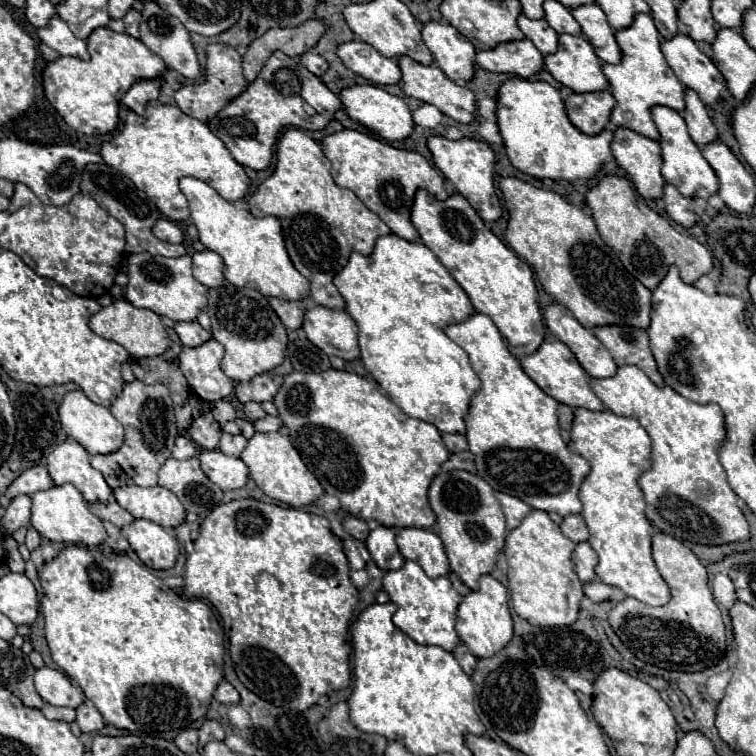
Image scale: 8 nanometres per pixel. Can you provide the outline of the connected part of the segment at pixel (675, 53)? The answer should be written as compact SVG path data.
M679 33L675 39L663 41L661 51L677 79L687 89L693 89L705 107L711 107L721 99L725 79L717 65L697 49L691 37Z

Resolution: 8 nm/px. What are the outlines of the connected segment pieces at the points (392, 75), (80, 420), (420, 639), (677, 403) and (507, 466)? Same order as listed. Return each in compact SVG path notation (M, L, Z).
M349 41L339 45L339 59L363 79L377 85L395 85L401 81L401 69L397 59L387 59L371 45L363 41Z
M69 391L59 405L59 417L61 417L61 427L63 431L73 437L77 443L81 443L91 455L95 453L113 453L123 445L123 425L111 415L111 411L103 405L93 403L91 399L85 397L83 391Z
M405 561L399 571L385 573L383 589L399 607L393 615L393 623L403 633L407 633L419 645L435 645L453 653L453 649L459 645L459 637L455 631L455 613L461 603L461 595L453 589L449 577L429 579L415 561Z
M633 365L619 367L615 377L609 379L591 379L591 389L595 395L605 403L609 411L623 417L637 417L639 425L649 433L653 441L651 459L653 465L649 471L645 471L639 477L639 487L645 493L647 503L647 517L653 521L653 525L677 539L685 539L699 545L725 545L725 543L737 543L747 541L751 537L749 523L739 509L739 497L727 483L727 473L719 463L719 447L725 441L725 419L719 405L699 405L685 397L681 397L671 387L657 387L651 383L651 379Z
M475 313L467 321L449 325L445 333L461 345L473 365L473 371L481 379L481 389L471 401L471 413L467 415L467 441L471 447L471 453L475 455L475 465L479 471L479 477L483 477L495 491L519 497L525 501L531 509L541 509L547 513L559 513L563 517L581 513L581 501L577 497L577 491L583 483L583 479L589 475L589 463L567 449L567 445L561 439L559 423L557 423L557 401L543 393L539 385L521 369L519 361L509 353L505 339L501 337L495 323L483 315Z

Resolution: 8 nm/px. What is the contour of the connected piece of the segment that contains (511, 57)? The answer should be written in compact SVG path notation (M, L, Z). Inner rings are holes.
M523 39L501 43L489 51L479 51L477 65L493 73L513 73L521 79L529 79L543 69L545 57L529 39Z

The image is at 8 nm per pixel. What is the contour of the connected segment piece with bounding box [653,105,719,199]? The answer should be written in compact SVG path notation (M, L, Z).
M657 105L657 107L653 107L653 121L655 121L655 125L661 133L661 139L659 139L659 145L661 145L661 151L663 151L661 173L663 173L665 181L675 185L679 189L679 193L685 195L685 197L709 199L711 195L715 195L717 189L719 189L719 179L717 179L713 167L703 157L703 153L699 151L699 147L693 143L691 135L687 133L685 119L677 111Z

